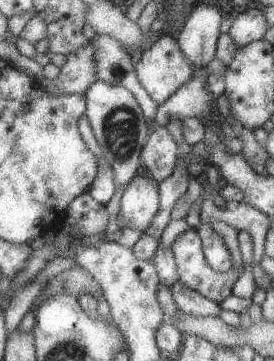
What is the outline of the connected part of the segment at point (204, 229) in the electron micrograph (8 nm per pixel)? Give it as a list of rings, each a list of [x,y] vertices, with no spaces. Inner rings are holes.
[[[203,223],[198,229],[204,240],[204,251],[209,264],[217,272],[229,272],[234,262],[231,254],[229,254],[229,249],[225,246],[225,238],[217,232],[217,229],[211,223]]]

